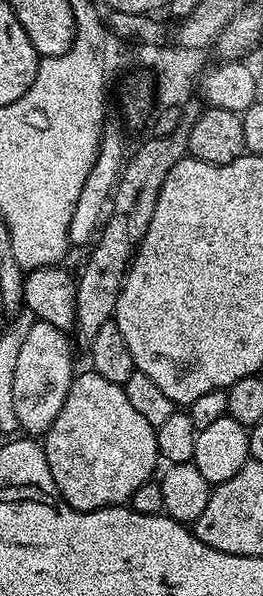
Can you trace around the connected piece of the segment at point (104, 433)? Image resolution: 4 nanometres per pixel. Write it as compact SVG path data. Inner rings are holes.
M95 372L87 373L77 373L73 377L66 404L62 412L58 412L54 424L43 435L42 445L56 493L64 502L75 510L101 510L107 506L127 503L134 492L142 488L142 484L153 481L158 463L156 427L146 424L142 415L131 406L130 400L126 400L123 386L102 380L102 376Z

